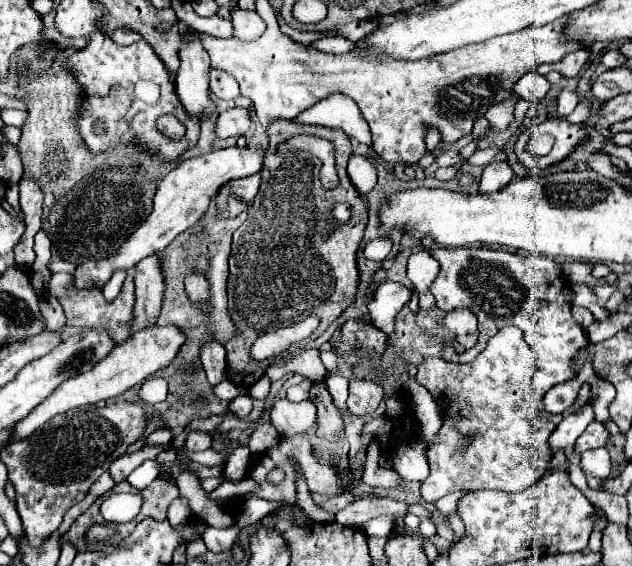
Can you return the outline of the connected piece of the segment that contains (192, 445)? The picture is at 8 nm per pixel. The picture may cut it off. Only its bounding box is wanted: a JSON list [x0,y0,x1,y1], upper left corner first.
[185,431,212,451]

